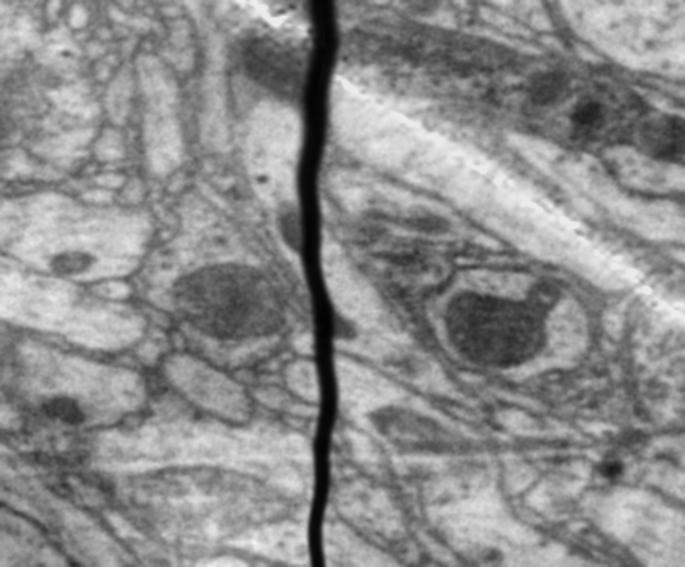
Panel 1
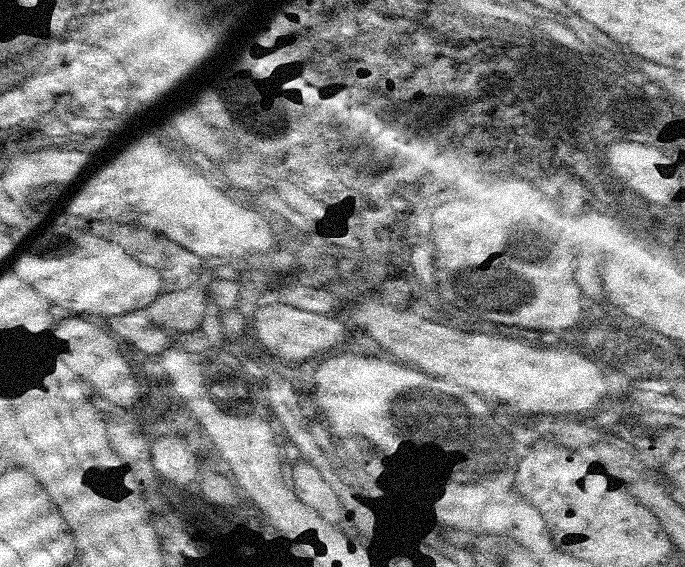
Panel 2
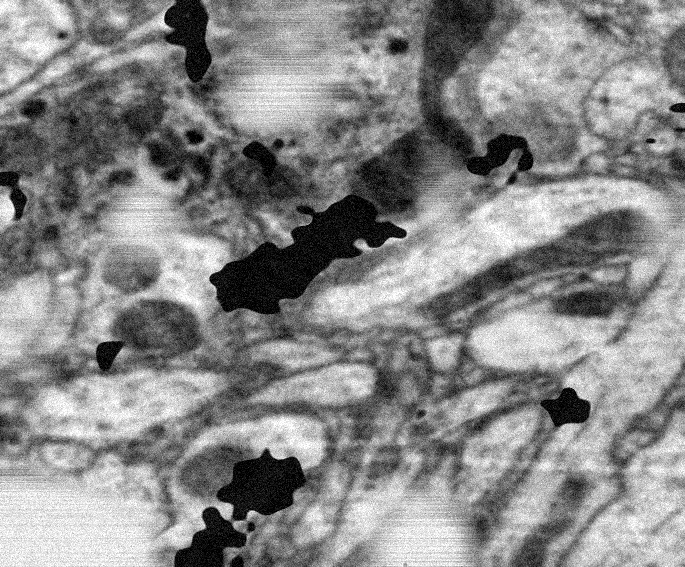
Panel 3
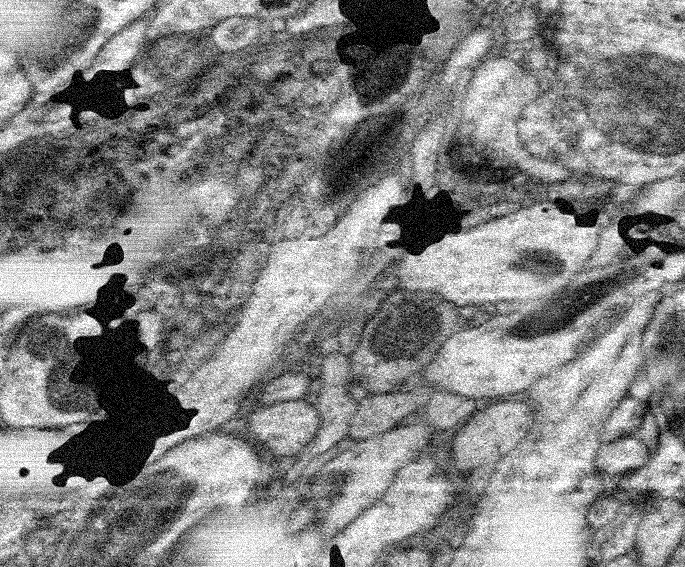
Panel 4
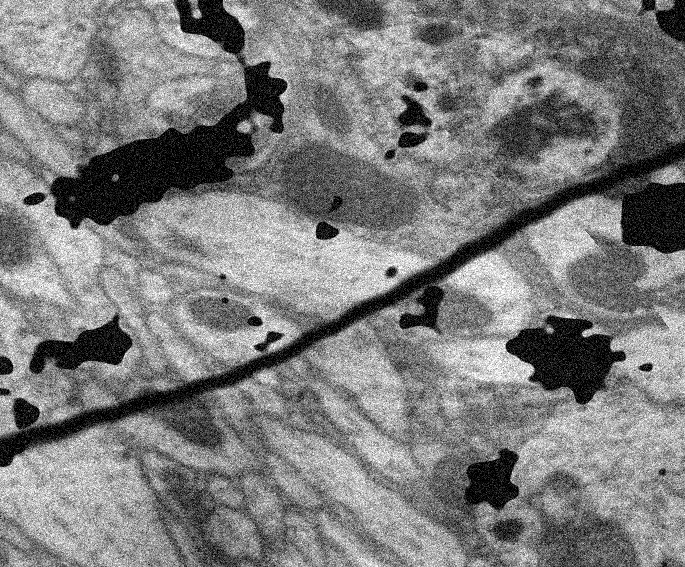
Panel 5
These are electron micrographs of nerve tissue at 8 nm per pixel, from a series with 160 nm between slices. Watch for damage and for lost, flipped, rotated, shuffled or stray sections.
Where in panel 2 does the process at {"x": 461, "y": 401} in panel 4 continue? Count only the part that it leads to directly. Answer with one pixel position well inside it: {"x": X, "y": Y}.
{"x": 135, "y": 327}

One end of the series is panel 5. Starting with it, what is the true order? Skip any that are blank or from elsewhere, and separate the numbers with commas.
5, 3, 2, 4, 1

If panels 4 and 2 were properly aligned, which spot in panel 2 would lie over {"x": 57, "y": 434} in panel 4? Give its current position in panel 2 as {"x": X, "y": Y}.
{"x": 513, "y": 338}

